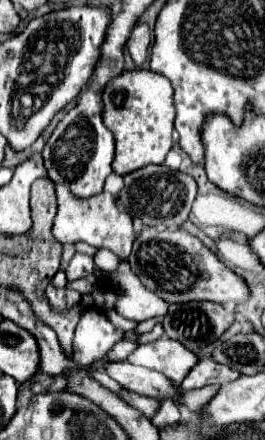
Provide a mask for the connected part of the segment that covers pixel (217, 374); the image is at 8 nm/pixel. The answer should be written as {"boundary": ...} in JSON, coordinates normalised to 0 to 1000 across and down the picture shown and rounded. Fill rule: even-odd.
{"boundary":[[[758,814],[728,832],[728,841],[698,855],[683,882],[691,886],[728,886],[728,882],[789,877],[789,873],[849,873],[849,868],[872,868],[902,855],[909,855],[909,845],[894,845],[864,832],[819,827],[804,814]]]}

